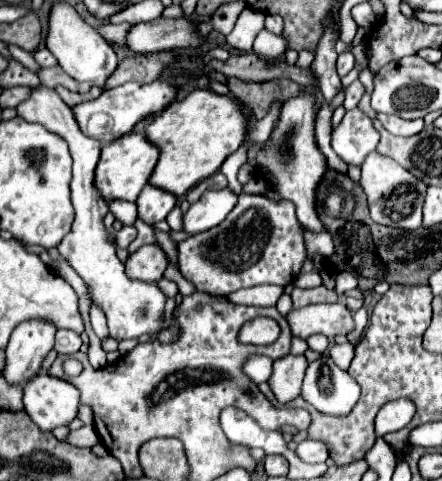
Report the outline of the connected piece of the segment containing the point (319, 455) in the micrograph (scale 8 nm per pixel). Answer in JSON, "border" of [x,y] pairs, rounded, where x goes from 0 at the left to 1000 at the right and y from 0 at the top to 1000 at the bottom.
{"border":[[[688,915],[674,923],[670,944],[701,965],[742,956],[742,923],[724,923],[724,915]]]}

